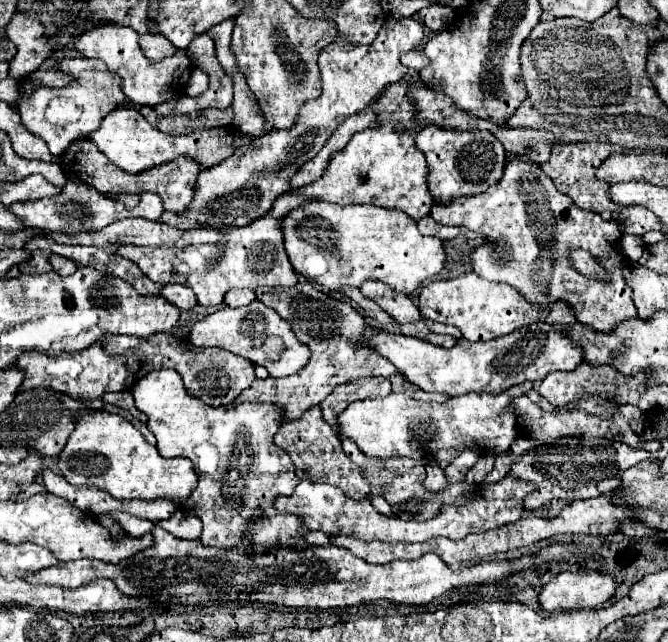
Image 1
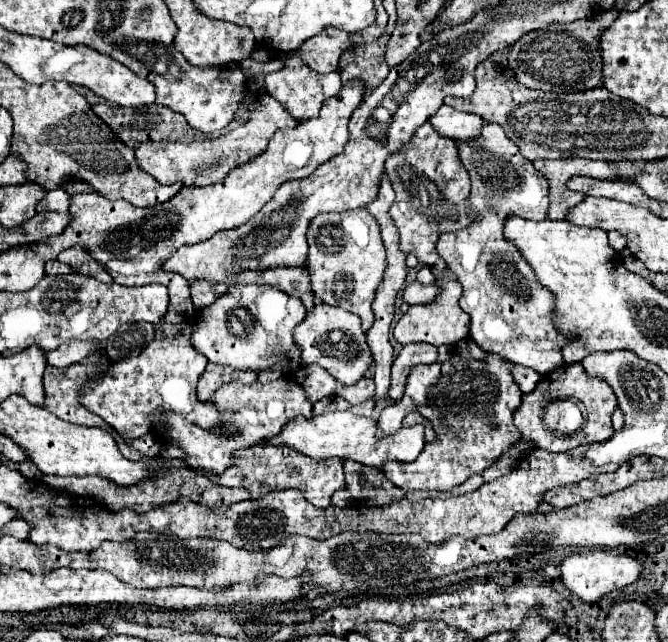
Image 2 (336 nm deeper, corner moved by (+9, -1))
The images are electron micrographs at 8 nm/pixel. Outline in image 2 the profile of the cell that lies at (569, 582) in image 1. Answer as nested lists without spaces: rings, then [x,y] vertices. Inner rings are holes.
[[[588,551],[588,553],[572,553],[560,563],[560,579],[568,591],[578,595],[586,603],[594,603],[606,593],[614,589],[622,589],[634,583],[642,573],[642,563],[626,557],[626,555],[612,555],[608,551]]]

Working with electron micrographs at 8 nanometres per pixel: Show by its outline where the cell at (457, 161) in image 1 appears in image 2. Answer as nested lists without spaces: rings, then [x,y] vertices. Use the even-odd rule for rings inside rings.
[[[442,105],[438,109],[438,113],[434,117],[428,119],[428,123],[442,135],[442,137],[450,137],[454,141],[470,141],[470,139],[478,139],[480,131],[482,131],[482,117],[474,115],[474,113],[462,113],[456,111],[448,105]]]

